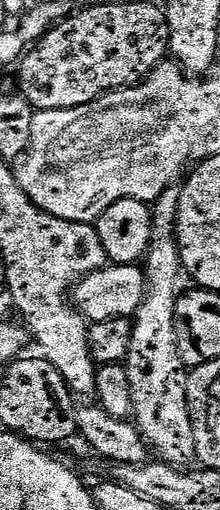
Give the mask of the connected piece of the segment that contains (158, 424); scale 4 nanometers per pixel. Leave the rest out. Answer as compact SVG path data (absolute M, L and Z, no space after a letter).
M157 201L152 211L152 242L146 255L146 289L132 322L126 365L135 426L148 446L160 453L157 455L163 461L180 468L185 465L183 462L196 458L196 441L188 407L189 371L180 355L176 335L176 305L186 286L176 236L178 206L175 201L168 201Z

